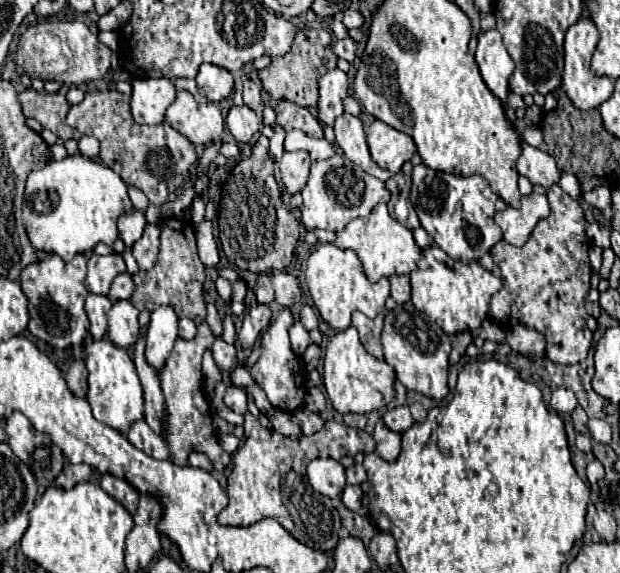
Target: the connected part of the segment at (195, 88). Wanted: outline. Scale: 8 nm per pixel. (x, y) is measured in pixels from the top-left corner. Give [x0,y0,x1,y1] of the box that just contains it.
[172,64,234,102]

